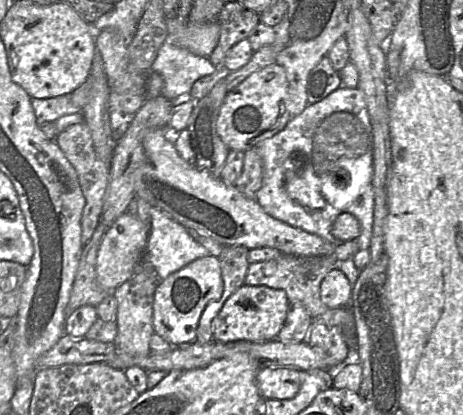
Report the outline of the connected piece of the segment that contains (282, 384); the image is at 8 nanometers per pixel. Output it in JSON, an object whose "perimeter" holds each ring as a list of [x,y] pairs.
{"perimeter":[[[261,366],[256,385],[263,399],[292,399],[298,393],[300,370],[283,366]]]}

